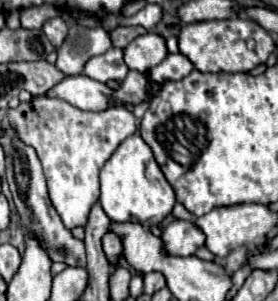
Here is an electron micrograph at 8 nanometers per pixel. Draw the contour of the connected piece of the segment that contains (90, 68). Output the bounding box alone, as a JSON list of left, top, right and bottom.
[84,48,130,82]

